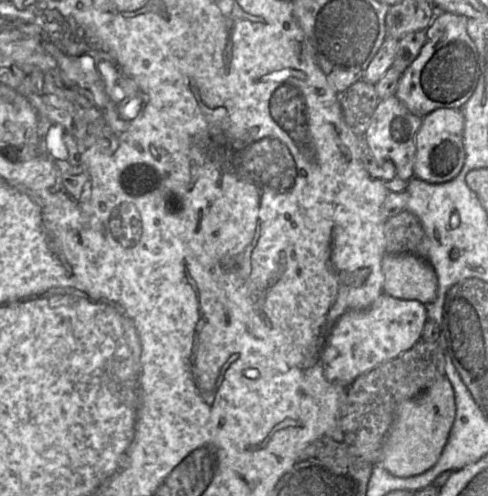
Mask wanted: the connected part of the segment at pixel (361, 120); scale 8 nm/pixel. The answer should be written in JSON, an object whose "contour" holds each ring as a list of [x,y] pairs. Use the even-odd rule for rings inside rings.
{"contour":[[[360,79],[340,94],[343,117],[350,129],[363,136],[379,103],[375,85]]]}

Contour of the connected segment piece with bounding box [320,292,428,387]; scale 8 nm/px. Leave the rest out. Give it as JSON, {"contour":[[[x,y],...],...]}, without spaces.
{"contour":[[[383,292],[368,308],[349,310],[344,313],[330,331],[320,361],[328,381],[343,386],[350,386],[361,374],[390,361],[414,346],[422,339],[423,327],[428,320],[426,306],[417,300],[395,298]]]}

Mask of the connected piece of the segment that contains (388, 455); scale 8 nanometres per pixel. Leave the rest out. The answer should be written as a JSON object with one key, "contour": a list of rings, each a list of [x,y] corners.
{"contour":[[[445,375],[416,397],[402,402],[397,408],[384,442],[379,465],[397,477],[411,477],[426,472],[440,458],[455,416],[454,389]]]}

